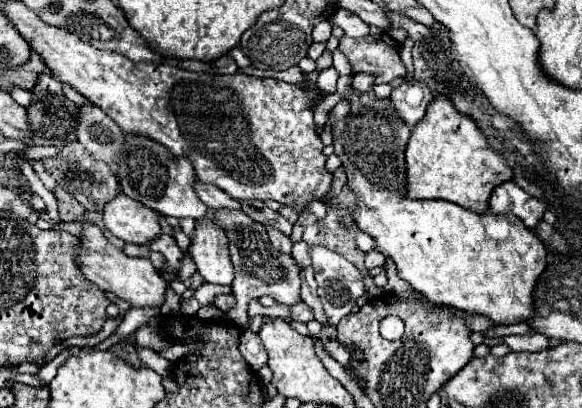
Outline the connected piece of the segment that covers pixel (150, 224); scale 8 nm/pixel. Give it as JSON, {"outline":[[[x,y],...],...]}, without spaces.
{"outline":[[[118,193],[104,207],[106,229],[114,237],[136,245],[146,245],[162,233],[158,217],[160,215],[156,211],[126,197],[124,193]]]}

